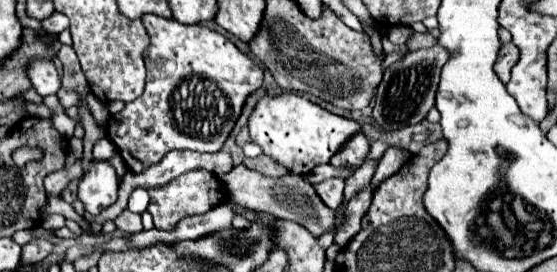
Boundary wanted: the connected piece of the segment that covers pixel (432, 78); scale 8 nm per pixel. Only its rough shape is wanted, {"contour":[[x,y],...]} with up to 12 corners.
{"contour":[[409,51],[383,73],[373,121],[421,123],[435,105],[447,51]]}

